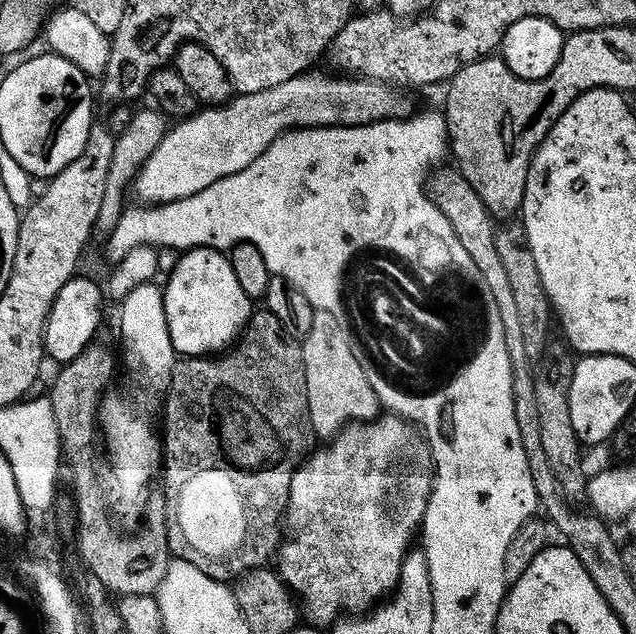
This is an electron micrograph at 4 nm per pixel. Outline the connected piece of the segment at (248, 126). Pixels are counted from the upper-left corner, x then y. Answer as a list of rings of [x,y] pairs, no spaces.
[[[313,71],[300,73],[297,77],[287,79],[287,83],[279,83],[279,87],[267,87],[267,91],[254,93],[237,93],[224,105],[202,108],[193,114],[178,120],[174,127],[166,128],[159,147],[155,147],[148,159],[137,171],[131,182],[132,192],[137,192],[141,203],[164,203],[178,201],[184,197],[195,195],[211,183],[223,179],[227,175],[235,175],[243,171],[281,133],[291,129],[312,127],[314,125],[361,126],[375,121],[400,120],[410,116],[411,108],[400,88],[388,82],[360,78],[356,75],[333,75],[337,77],[316,77]]]

